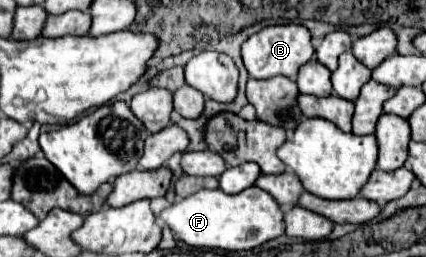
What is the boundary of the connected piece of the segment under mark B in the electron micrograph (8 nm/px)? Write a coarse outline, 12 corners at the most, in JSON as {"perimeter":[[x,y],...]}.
{"perimeter":[[264,27],[242,43],[250,77],[294,79],[310,61],[310,31]]}

